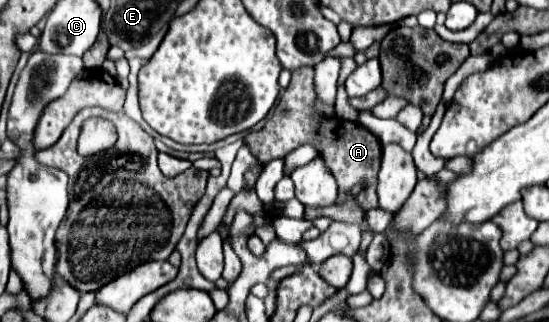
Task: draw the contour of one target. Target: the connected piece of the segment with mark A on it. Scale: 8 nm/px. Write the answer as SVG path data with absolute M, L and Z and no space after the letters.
M313 67L297 69L293 73L293 79L291 79L289 87L285 89L281 101L277 103L273 117L265 123L265 127L261 131L247 133L245 143L261 161L271 161L271 159L277 159L277 157L285 157L289 151L297 149L299 145L313 143L319 149L319 153L323 155L325 165L329 167L329 171L337 179L337 185L339 185L337 203L343 199L345 191L349 191L351 187L363 183L363 197L359 197L359 203L361 203L363 209L373 209L377 205L375 187L377 187L377 171L379 171L379 163L381 163L381 143L373 133L369 133L359 123L341 121L341 119L339 121L331 119L331 121L313 123L309 119L313 101L316 99L313 77L315 77Z

